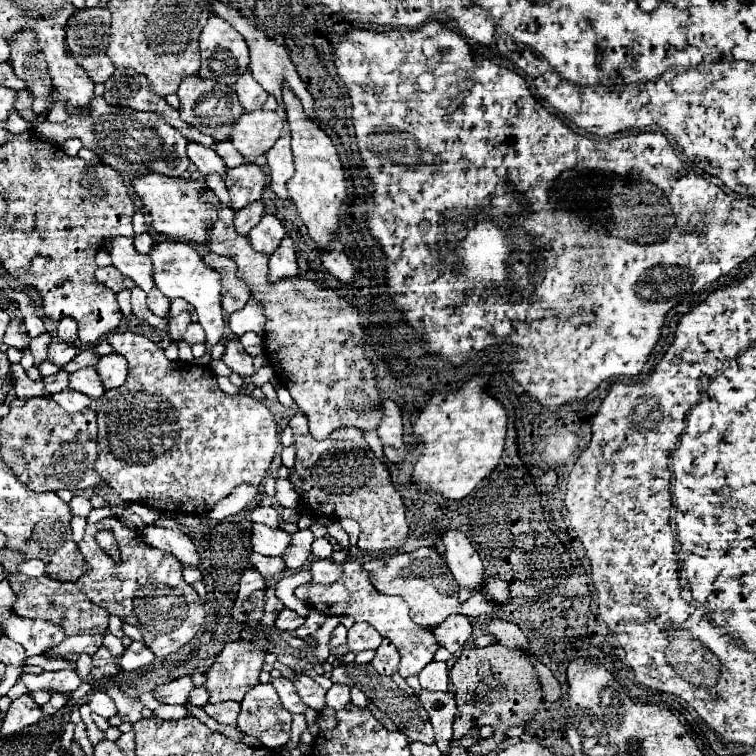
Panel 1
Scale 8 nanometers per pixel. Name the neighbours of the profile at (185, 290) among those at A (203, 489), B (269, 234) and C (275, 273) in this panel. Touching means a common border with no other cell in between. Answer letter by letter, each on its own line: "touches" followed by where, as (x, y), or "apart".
A: touches (199, 364)
B: apart
C: apart

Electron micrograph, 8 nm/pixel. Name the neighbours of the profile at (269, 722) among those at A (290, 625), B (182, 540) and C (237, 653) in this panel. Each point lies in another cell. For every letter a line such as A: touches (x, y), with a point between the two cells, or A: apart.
A: apart
B: apart
C: touches (248, 690)

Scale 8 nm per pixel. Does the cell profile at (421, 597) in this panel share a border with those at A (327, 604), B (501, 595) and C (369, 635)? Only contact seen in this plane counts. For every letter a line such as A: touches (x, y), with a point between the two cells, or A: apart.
A: touches (394, 595)
B: touches (487, 598)
C: apart

